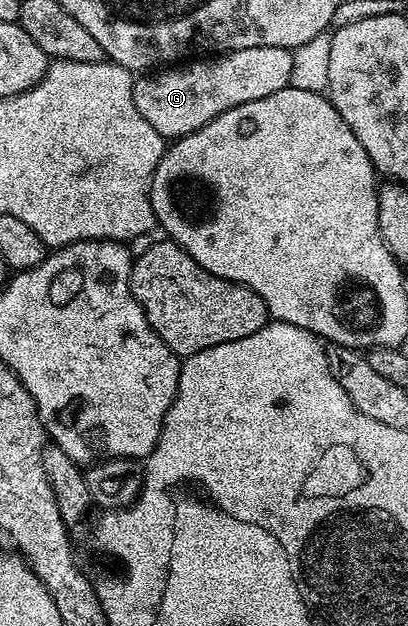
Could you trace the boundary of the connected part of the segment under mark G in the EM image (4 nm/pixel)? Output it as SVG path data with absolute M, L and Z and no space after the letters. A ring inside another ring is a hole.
M247 47L222 52L220 55L209 55L202 65L193 65L190 69L181 67L165 67L160 71L149 71L138 76L133 82L133 102L139 107L139 115L159 131L166 139L185 137L189 133L199 131L211 119L223 115L223 111L231 111L231 107L239 107L243 103L251 103L255 99L263 99L267 95L275 95L275 91L290 88L292 52L283 47Z

